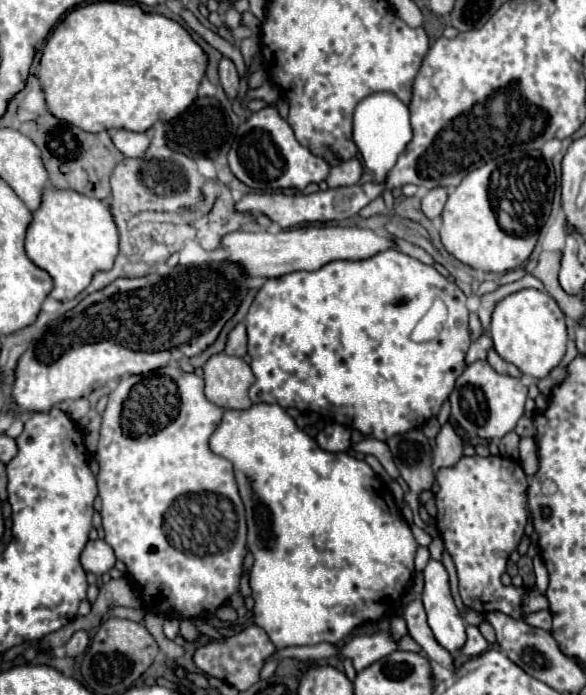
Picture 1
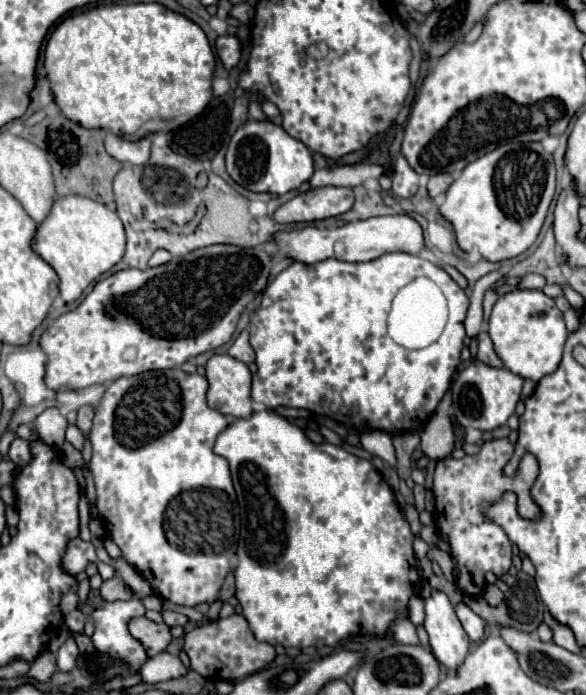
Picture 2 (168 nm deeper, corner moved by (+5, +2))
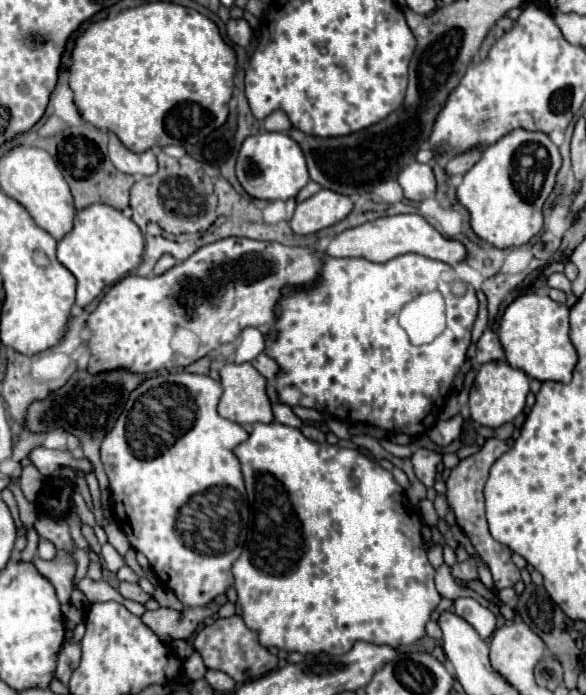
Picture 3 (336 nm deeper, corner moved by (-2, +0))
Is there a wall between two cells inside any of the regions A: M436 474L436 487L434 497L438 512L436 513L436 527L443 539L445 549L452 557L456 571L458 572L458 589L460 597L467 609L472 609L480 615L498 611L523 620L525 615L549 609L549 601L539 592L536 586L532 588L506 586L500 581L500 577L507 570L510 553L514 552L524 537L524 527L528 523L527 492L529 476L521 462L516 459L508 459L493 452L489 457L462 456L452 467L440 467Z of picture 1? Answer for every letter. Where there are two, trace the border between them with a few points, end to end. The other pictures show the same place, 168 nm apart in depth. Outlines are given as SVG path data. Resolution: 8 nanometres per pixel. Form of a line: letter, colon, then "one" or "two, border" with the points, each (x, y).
A: one

